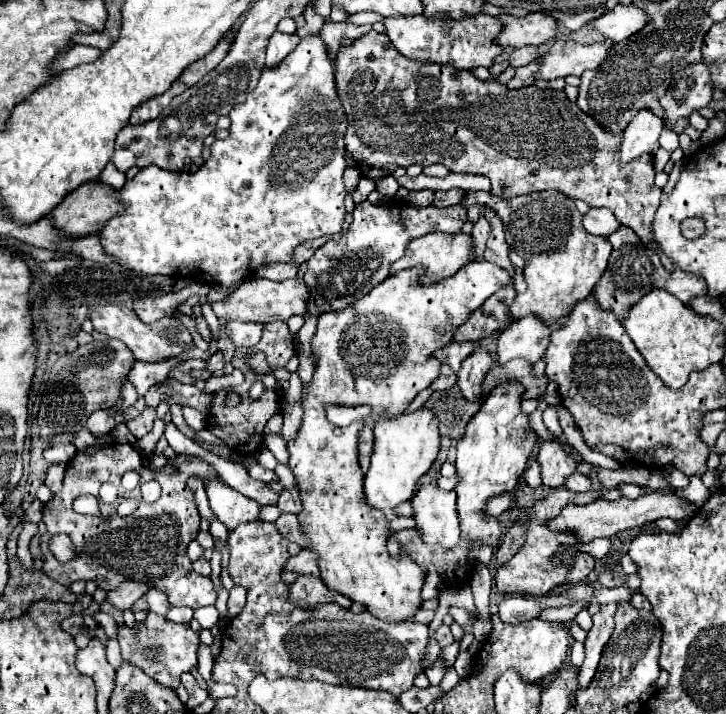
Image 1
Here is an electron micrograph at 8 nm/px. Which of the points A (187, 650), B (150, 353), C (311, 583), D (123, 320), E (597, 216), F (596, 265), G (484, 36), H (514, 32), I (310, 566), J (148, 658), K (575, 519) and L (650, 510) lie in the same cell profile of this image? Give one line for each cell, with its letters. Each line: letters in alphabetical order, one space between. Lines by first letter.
A J
B D
C
E
F
G
H
I
K L

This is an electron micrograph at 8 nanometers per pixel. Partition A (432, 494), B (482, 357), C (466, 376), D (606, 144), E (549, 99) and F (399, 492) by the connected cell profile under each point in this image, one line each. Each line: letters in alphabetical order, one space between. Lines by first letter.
A
B C
D E
F

